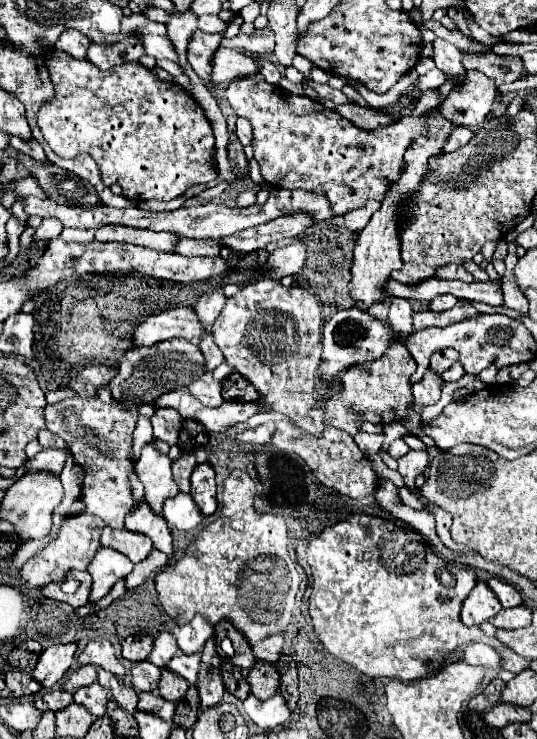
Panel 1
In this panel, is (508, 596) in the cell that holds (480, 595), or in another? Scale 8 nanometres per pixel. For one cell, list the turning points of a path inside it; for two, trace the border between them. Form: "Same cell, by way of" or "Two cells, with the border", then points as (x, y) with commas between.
Two cells, with the border (487, 583), (487, 586), (491, 588), (491, 590), (495, 593), (495, 596), (497, 596), (497, 598), (499, 599), (502, 609)

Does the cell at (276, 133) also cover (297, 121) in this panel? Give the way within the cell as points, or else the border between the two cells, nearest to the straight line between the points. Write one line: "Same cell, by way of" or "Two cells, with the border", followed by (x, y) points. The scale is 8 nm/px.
Same cell, by way of (284, 124)

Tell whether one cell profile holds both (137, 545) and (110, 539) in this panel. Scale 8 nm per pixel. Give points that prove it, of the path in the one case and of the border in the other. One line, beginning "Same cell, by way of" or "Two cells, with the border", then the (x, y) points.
Same cell, by way of (123, 546)

